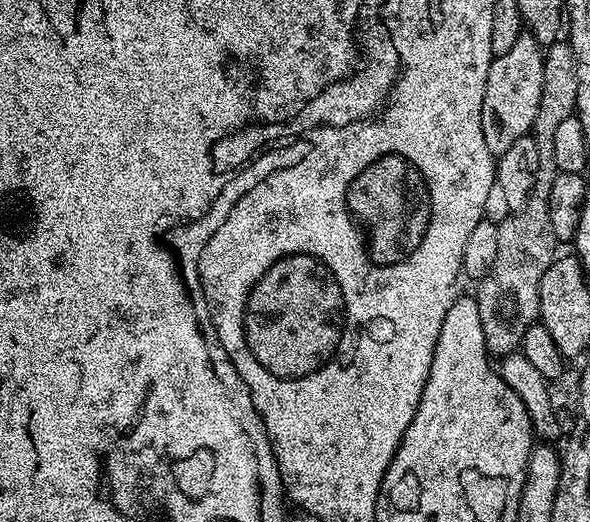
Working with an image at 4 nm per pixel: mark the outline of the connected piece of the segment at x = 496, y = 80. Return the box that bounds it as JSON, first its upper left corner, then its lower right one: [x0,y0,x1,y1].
[481,33,543,157]

